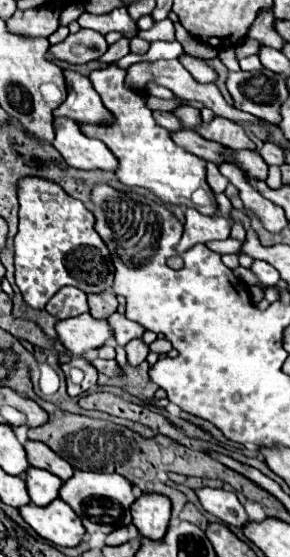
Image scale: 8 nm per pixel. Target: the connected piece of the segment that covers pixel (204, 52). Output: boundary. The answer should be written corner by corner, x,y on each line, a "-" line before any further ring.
174,22
174,26
176,26
176,40
182,44
182,48
184,48
184,52
186,52
188,56
202,58
202,60
212,60
212,58
218,56
218,50
214,50
210,44
206,44
206,42
202,42
202,40
190,36
190,34
182,28
180,22

